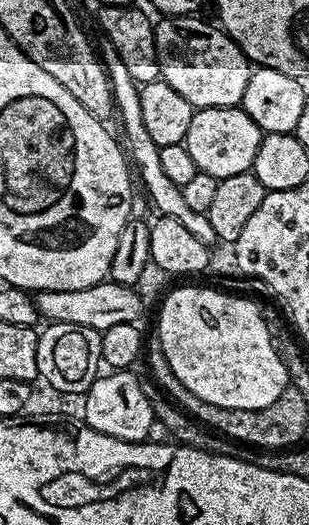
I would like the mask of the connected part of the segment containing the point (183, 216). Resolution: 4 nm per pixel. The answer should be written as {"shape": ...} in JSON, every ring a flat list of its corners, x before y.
{"shape":[[116,88,115,104,118,117,120,116,123,119,123,131,127,135,125,145,128,149,130,160,137,170,138,178,140,175,143,179,143,187,145,189,143,191,147,199,158,216,177,219,177,223,183,224,193,235,197,235,197,239,201,239,201,243,205,243,209,247,214,246,219,241,219,236,217,231,213,231,213,223,209,223,207,214,201,211,192,211,188,206,182,188,177,183,173,183,173,179,169,179,169,175,165,175,165,170,161,167,160,145,153,143,149,131,145,128,145,119,141,115,141,95,139,94,139,89,131,88,133,89]]}

